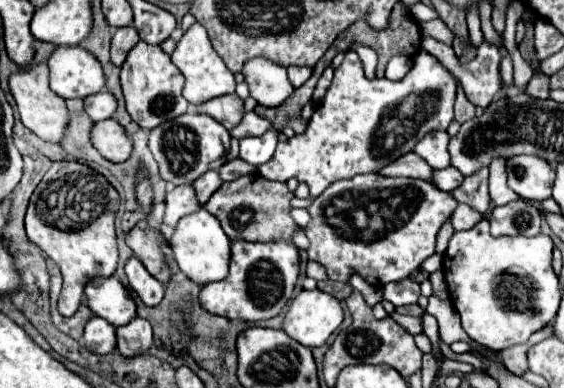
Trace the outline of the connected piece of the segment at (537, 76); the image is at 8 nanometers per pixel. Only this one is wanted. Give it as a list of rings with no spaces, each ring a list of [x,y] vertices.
[[[534,72],[532,80],[526,86],[526,94],[536,98],[548,98],[548,76],[544,72]]]

